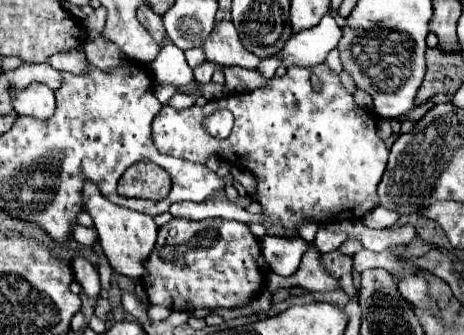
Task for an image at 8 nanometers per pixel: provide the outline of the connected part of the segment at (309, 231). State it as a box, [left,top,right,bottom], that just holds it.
[298,219,319,243]

